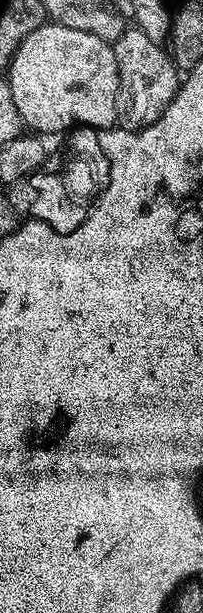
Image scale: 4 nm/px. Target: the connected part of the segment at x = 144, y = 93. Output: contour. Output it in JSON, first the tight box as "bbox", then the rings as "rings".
{"bbox":[113,26,180,128],"rings":[[[137,26],[127,27],[118,40],[113,41],[114,57],[118,63],[116,90],[117,123],[123,128],[147,128],[164,114],[164,110],[178,93],[180,70],[170,59],[169,51],[157,41],[148,38]]]}

